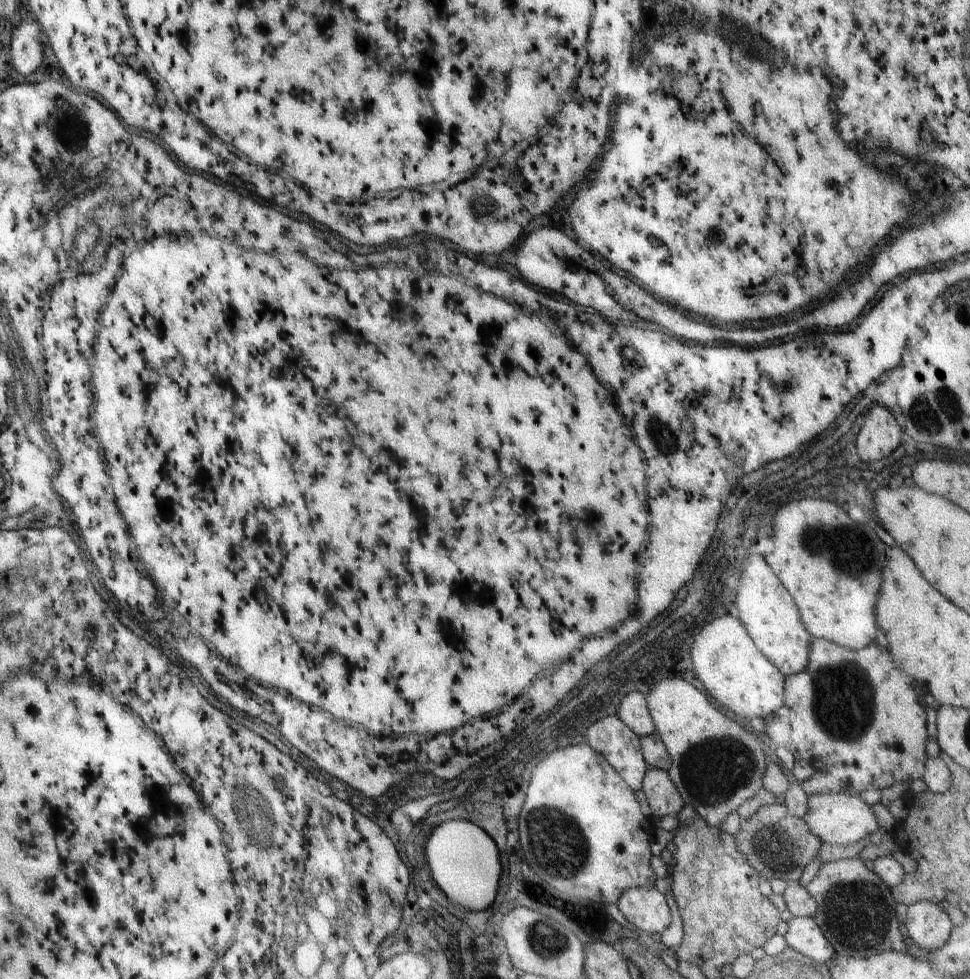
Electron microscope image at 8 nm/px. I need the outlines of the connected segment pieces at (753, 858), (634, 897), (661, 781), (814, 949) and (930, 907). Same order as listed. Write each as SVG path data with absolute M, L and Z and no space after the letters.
M776 801L759 807L749 818L741 820L739 830L733 835L733 844L735 850L743 854L745 862L757 872L757 876L786 883L801 878L803 869L816 857L821 846L819 838L807 830L807 824L788 814L783 803Z
M631 887L616 900L619 912L642 935L656 937L669 924L665 897L655 887Z
M648 767L641 781L641 788L648 807L651 808L650 814L655 818L661 819L663 816L674 815L684 805L683 799L666 771Z
M795 916L787 922L787 932L783 936L785 944L788 948L795 950L795 953L801 954L803 957L817 963L827 963L833 957L834 951L829 942L825 940L823 934L819 931L815 920L807 916Z
M919 900L906 906L901 929L915 946L932 950L943 946L951 926L949 916L937 904Z

